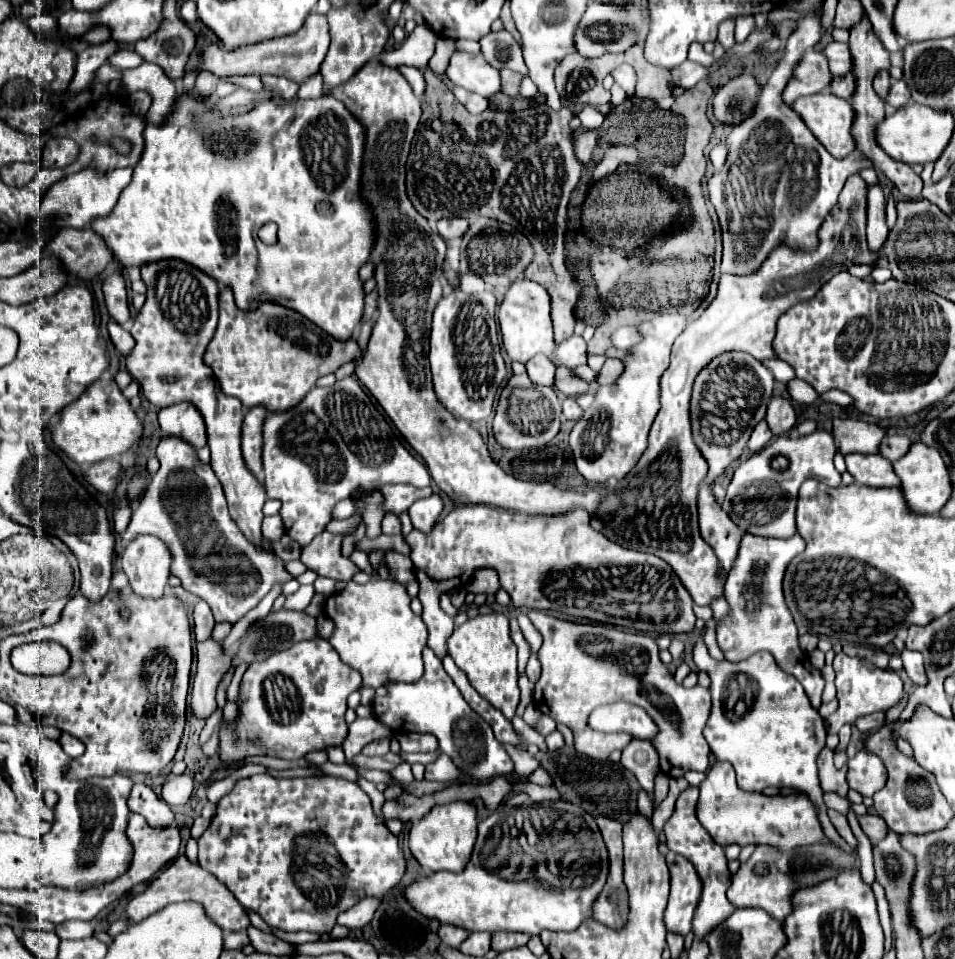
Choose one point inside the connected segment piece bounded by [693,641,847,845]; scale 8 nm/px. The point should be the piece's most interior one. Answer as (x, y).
(762, 722)

